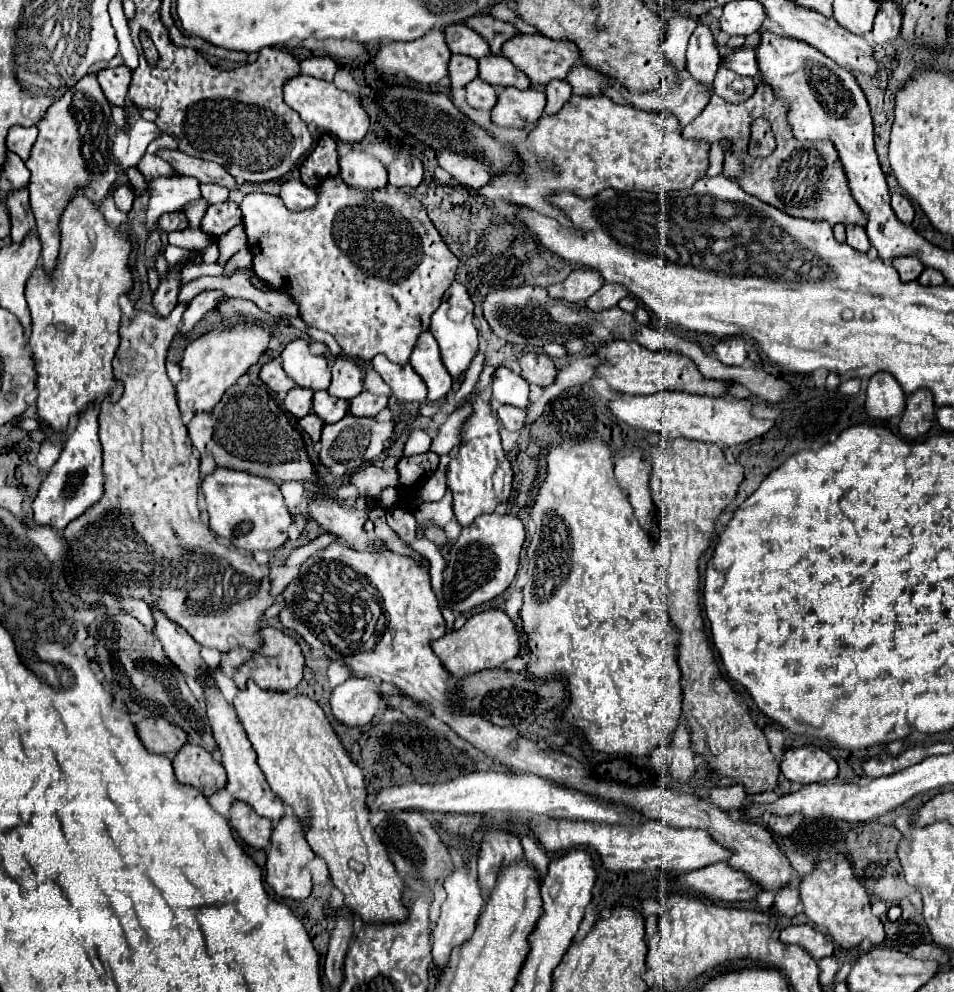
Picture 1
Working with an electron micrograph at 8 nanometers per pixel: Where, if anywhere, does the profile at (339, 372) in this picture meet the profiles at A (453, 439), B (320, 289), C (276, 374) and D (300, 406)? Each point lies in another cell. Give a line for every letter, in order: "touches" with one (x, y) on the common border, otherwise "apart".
A: apart
B: touches (354, 359)
C: apart
D: apart

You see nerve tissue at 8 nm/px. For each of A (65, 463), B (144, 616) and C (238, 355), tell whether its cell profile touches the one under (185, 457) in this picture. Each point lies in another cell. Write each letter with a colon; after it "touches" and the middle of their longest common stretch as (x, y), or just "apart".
A: touches (102, 470)
B: touches (137, 599)
C: touches (176, 400)

